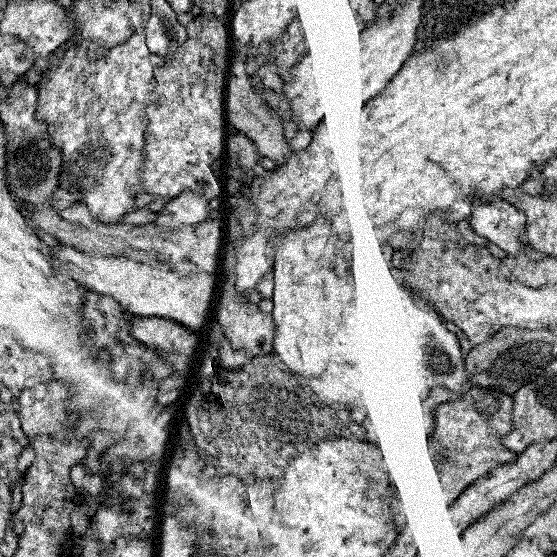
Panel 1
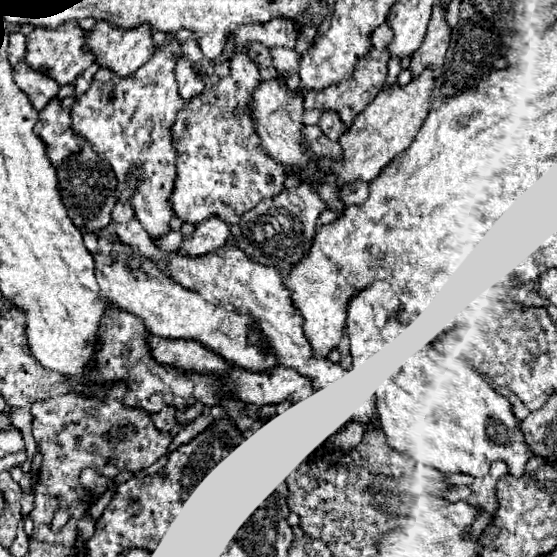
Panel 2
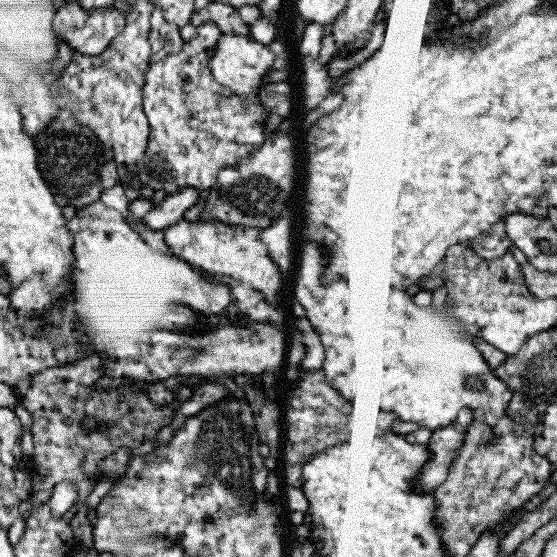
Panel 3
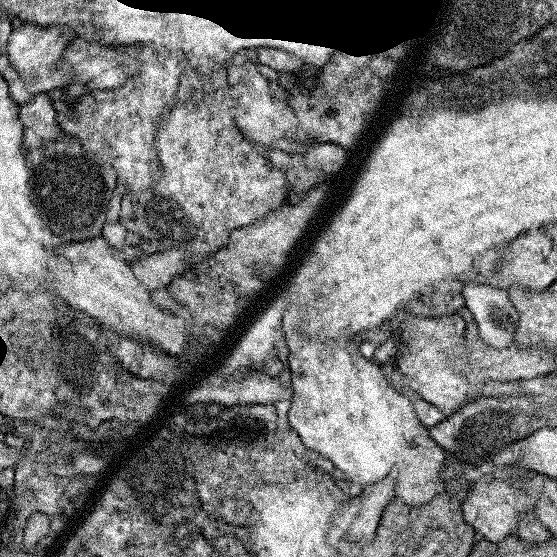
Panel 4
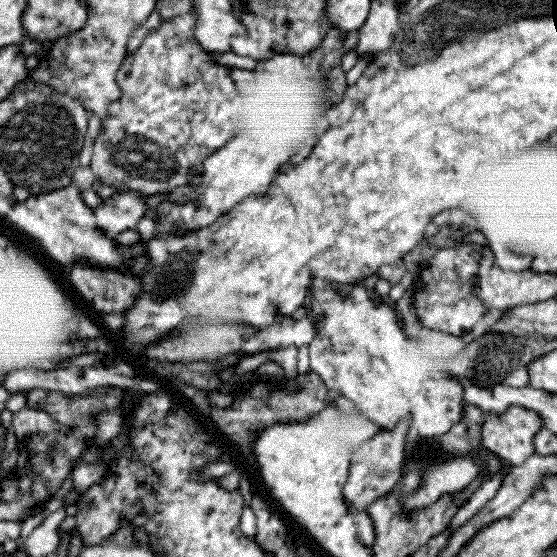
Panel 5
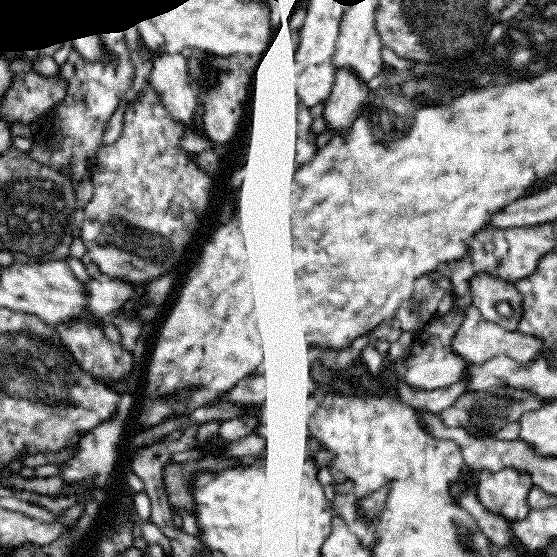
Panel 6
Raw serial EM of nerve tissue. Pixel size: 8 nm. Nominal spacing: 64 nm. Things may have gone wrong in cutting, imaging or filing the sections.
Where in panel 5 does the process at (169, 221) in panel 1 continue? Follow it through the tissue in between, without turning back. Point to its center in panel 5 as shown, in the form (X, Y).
(122, 212)

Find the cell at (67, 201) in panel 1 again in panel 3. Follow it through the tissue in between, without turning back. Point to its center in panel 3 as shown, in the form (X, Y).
(109, 178)

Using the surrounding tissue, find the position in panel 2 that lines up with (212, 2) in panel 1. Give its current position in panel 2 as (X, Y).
(246, 45)

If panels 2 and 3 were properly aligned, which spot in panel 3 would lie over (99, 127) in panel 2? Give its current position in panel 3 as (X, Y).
(79, 100)

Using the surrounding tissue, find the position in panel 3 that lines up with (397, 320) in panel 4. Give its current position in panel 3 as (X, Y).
(448, 268)

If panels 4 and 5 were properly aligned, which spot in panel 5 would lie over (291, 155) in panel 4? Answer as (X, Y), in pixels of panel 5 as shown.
(254, 70)

